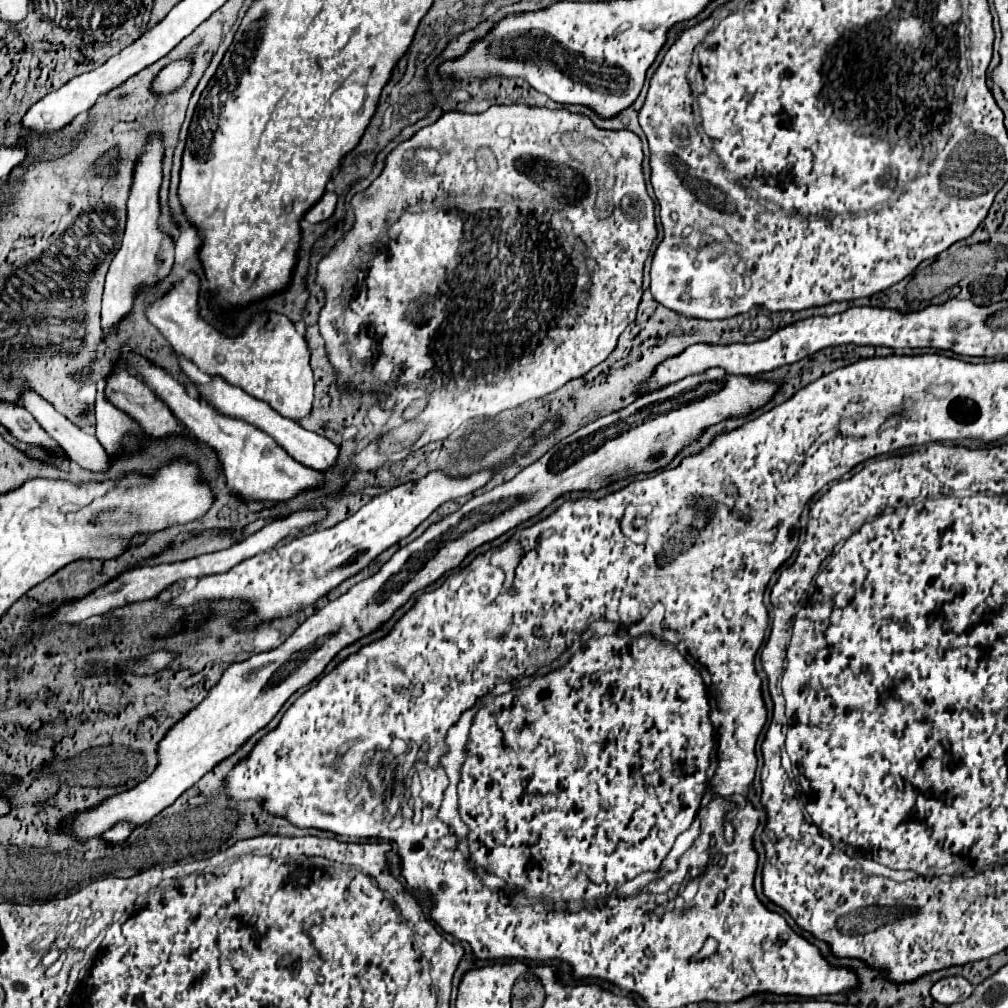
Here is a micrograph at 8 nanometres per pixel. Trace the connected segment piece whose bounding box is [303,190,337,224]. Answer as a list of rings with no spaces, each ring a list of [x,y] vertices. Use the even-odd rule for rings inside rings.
[[[327,190],[327,192],[319,198],[319,202],[315,202],[315,204],[305,212],[303,218],[305,218],[309,224],[317,224],[317,222],[321,222],[321,220],[325,220],[325,218],[329,218],[329,216],[333,214],[335,202],[337,202],[337,196]]]

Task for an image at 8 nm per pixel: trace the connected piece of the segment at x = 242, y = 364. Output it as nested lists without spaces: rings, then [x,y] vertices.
[[[189,272],[181,282],[173,284],[165,296],[155,298],[145,306],[149,322],[181,356],[197,364],[201,372],[223,376],[229,384],[243,388],[259,400],[265,400],[281,416],[293,420],[305,416],[313,402],[313,372],[309,366],[307,342],[303,334],[295,330],[295,324],[285,314],[259,312],[249,318],[249,324],[241,334],[229,336],[201,318],[199,290],[199,276]]]

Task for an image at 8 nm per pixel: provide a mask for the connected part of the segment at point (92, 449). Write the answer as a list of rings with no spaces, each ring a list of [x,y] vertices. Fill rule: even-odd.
[[[25,388],[25,390],[19,394],[19,402],[23,404],[23,408],[25,408],[29,414],[33,414],[33,418],[41,424],[41,428],[67,452],[67,456],[69,456],[71,460],[75,460],[79,466],[89,468],[89,470],[93,470],[93,472],[99,472],[99,470],[105,470],[105,468],[107,468],[109,456],[107,456],[105,448],[99,444],[99,440],[97,440],[93,434],[89,434],[89,432],[85,432],[83,428],[79,428],[77,424],[73,424],[71,420],[67,420],[65,416],[61,416],[61,414],[53,408],[53,404],[49,404],[45,398],[41,398],[35,390]]]

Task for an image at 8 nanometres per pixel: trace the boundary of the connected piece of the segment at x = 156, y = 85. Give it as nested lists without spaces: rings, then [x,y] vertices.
[[[183,56],[179,60],[169,62],[151,80],[151,94],[169,96],[175,90],[183,88],[187,84],[187,80],[191,78],[191,70],[193,70],[193,58],[191,56]]]

